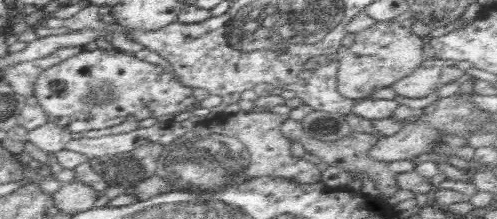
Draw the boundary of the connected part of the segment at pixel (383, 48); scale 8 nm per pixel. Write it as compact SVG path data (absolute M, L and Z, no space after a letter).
M377 22L355 36L345 54L338 57L338 92L347 99L371 97L375 90L392 87L412 74L423 61L423 40L399 22Z

